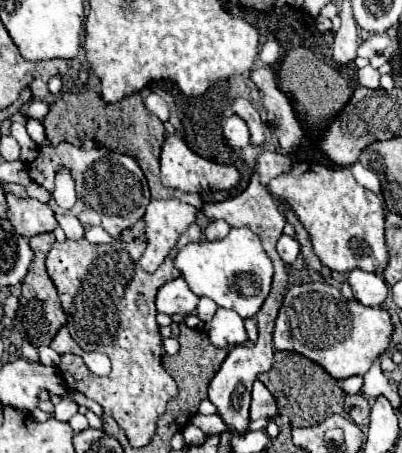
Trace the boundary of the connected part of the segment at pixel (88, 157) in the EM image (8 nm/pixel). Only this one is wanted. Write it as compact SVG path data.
M82 142L80 146L74 144L60 144L60 146L40 146L38 148L38 158L28 164L30 178L38 184L42 184L48 192L54 192L54 174L58 168L68 168L74 184L76 184L76 194L78 202L74 204L72 210L60 210L54 198L50 200L50 206L56 212L74 216L80 220L80 224L88 230L92 226L104 228L110 236L120 236L124 230L132 228L142 216L144 210L150 202L150 190L146 176L138 164L138 160L130 154L114 152L104 146L96 146L90 142Z

